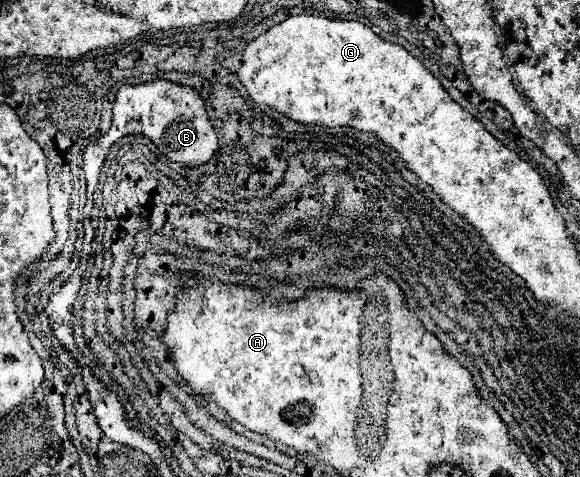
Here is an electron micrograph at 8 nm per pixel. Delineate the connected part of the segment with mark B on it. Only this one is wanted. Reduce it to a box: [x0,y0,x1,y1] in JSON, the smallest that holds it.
[82,78,218,190]

